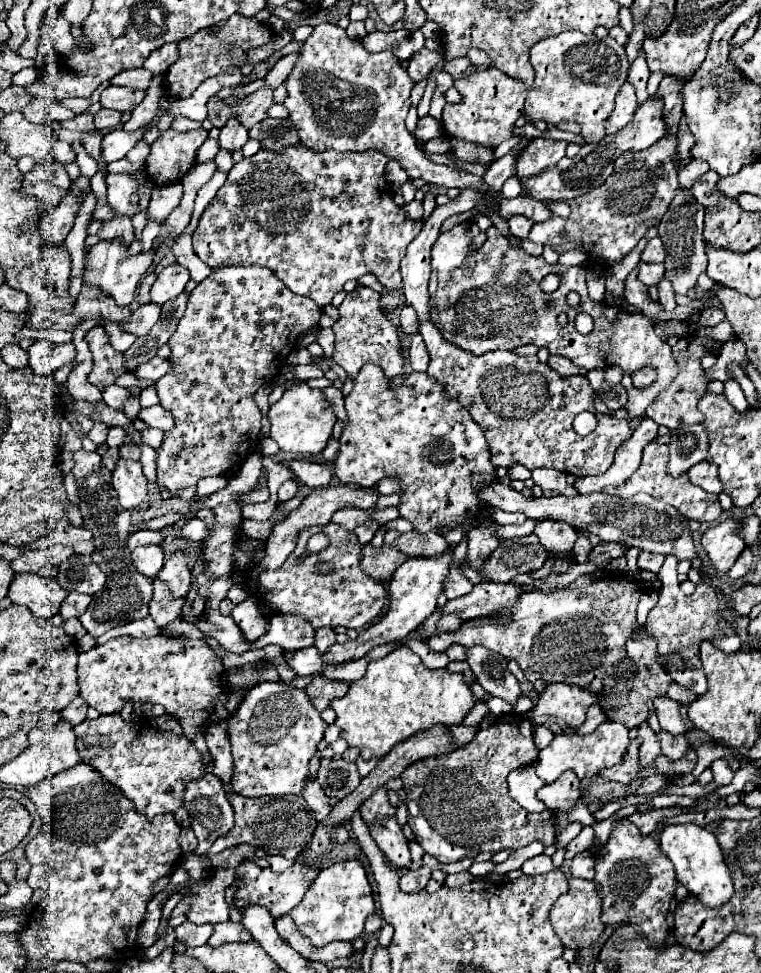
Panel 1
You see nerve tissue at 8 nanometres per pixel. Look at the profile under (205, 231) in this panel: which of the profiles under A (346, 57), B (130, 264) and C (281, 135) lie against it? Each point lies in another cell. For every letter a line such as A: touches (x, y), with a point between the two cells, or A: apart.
A: touches (345, 151)
B: apart
C: touches (280, 150)

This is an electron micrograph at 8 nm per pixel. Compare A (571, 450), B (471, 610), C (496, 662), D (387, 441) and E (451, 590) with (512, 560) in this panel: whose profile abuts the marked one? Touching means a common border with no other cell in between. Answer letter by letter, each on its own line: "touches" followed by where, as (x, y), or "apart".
A: apart
B: touches (492, 582)
C: apart
D: touches (483, 562)
E: touches (464, 574)

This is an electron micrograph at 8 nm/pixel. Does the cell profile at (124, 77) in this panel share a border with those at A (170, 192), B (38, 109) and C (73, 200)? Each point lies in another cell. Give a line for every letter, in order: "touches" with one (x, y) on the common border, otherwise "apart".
A: apart
B: apart
C: apart

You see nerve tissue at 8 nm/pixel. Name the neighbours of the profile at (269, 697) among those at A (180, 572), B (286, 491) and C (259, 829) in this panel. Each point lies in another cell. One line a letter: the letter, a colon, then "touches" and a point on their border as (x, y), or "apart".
A: apart
B: apart
C: touches (265, 795)

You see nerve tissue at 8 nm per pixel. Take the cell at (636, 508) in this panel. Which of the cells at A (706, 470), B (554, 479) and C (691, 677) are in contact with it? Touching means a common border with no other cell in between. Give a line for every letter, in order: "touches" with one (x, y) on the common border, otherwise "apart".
A: apart
B: touches (563, 494)
C: touches (672, 556)

